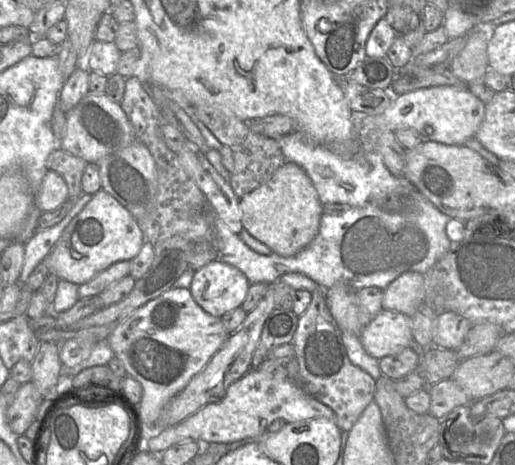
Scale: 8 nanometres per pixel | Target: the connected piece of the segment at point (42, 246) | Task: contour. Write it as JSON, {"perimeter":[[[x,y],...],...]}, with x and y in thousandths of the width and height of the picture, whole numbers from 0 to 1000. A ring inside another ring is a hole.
{"perimeter":[[[173,417],[173,428],[134,473],[113,480],[99,495],[91,490],[72,497],[64,512],[49,525],[47,563],[37,600],[39,611],[49,609],[70,574],[97,546],[130,484],[161,452],[179,424],[181,419]]]}

